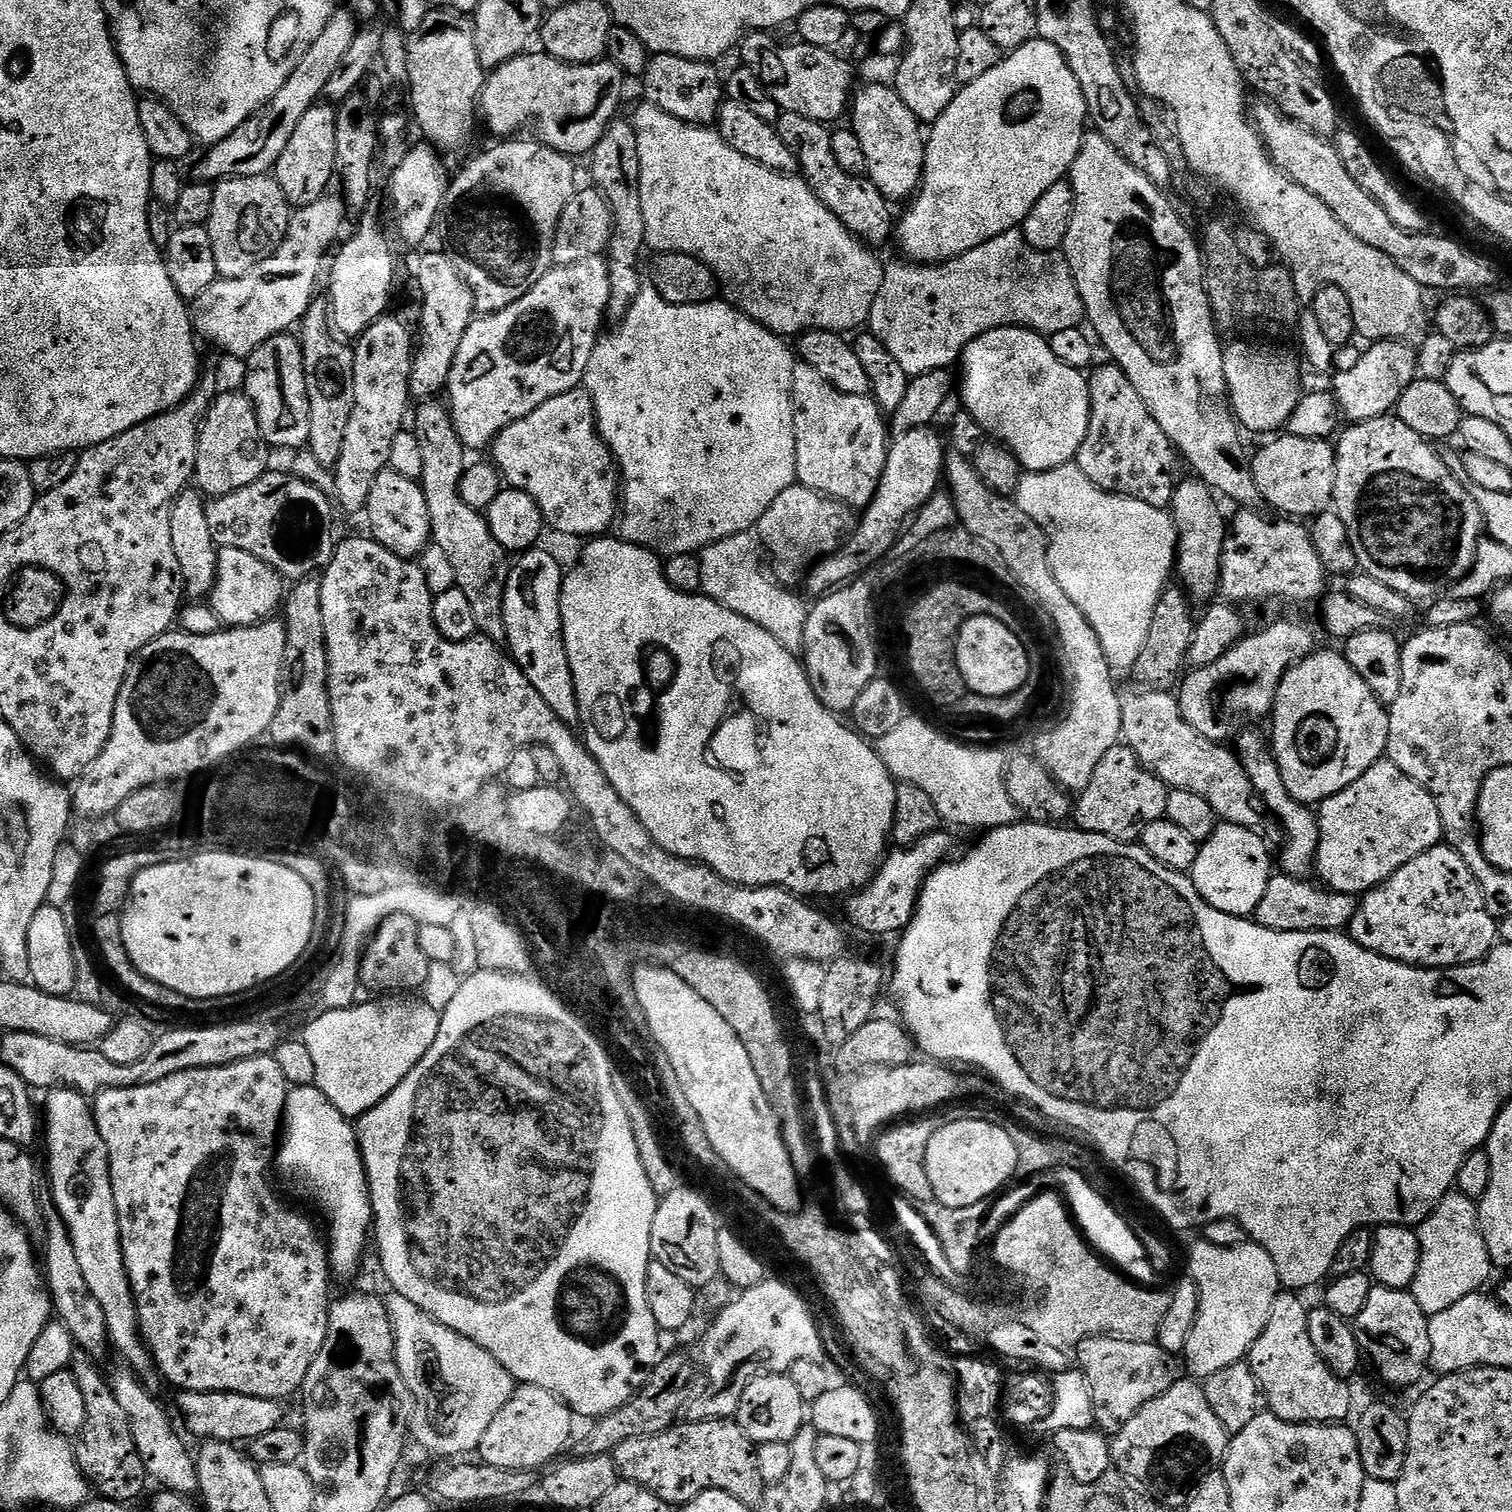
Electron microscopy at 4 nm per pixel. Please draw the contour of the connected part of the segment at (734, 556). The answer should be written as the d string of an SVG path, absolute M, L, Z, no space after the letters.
M739 532L713 544L707 544L698 555L702 566L700 592L703 595L726 606L726 610L734 610L734 614L742 614L742 618L750 618L750 622L758 622L758 626L762 626L764 630L774 634L774 638L778 638L778 642L782 642L782 646L786 646L786 650L799 653L803 649L809 601L803 595L801 595L802 597L795 596L792 593L795 591L791 587L776 581L776 577L766 567L766 553L759 539L752 532Z

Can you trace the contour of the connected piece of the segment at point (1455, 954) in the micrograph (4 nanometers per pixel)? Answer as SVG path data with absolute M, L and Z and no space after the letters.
M1437 846L1418 854L1390 878L1359 897L1356 913L1350 925L1350 935L1358 946L1391 960L1418 968L1457 968L1463 964L1478 964L1498 943L1497 917L1486 910L1486 902L1474 874L1455 850Z

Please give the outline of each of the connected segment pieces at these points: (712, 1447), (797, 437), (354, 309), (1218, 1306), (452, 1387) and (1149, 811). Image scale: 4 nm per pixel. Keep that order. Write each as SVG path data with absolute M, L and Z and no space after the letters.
M699 1418L693 1424L677 1422L672 1427L653 1436L635 1436L626 1438L626 1442L618 1442L610 1455L619 1479L629 1480L662 1498L662 1502L673 1506L689 1504L695 1496L706 1490L722 1490L738 1502L749 1506L759 1504L764 1493L766 1483L759 1473L758 1458L756 1457L757 1445L742 1430L732 1418Z
M798 362L794 366L794 446L796 447L796 479L808 488L818 490L823 496L831 496L852 510L868 507L878 490L878 482L884 473L890 428L886 423L885 413L881 412L871 395L855 396L838 390L814 366Z
M369 210L359 217L356 233L339 245L340 253L338 248L331 257L330 271L326 276L326 296L330 301L332 322L337 333L344 338L359 338L373 322L389 311L388 299L392 296L392 279L396 276L396 236L380 225L374 212Z
M1245 1242L1227 1248L1199 1243L1193 1246L1188 1256L1188 1268L1192 1271L1189 1272L1191 1279L1198 1286L1200 1305L1182 1359L1188 1363L1193 1377L1207 1378L1247 1357L1262 1330L1266 1330L1274 1298L1282 1291L1282 1285L1274 1258L1270 1258L1260 1244Z
M391 1291L383 1298L384 1305L388 1311L388 1317L392 1323L392 1333L396 1335L396 1364L400 1367L402 1378L406 1382L406 1386L412 1395L412 1404L414 1407L410 1412L410 1432L416 1440L428 1452L433 1452L436 1458L460 1458L463 1452L475 1453L479 1449L482 1442L482 1434L486 1434L486 1429L490 1427L490 1422L494 1422L494 1418L498 1418L498 1410L502 1410L502 1406L506 1406L506 1402L511 1398L514 1391L514 1381L512 1375L508 1373L504 1367L498 1362L498 1358L494 1358L486 1350L482 1350L482 1346L478 1346L474 1342L470 1342L470 1338L462 1338L462 1334L458 1334L454 1330L450 1330L446 1326L442 1326L434 1318L430 1318L418 1306L414 1306L414 1302L410 1302L410 1298L402 1298L402 1294Z
M1121 742L1106 753L1098 762L1090 786L1079 793L1074 804L1074 824L1081 832L1093 832L1109 836L1121 842L1139 841L1142 830L1150 822L1165 819L1166 798L1170 789L1144 763L1137 758L1134 750Z

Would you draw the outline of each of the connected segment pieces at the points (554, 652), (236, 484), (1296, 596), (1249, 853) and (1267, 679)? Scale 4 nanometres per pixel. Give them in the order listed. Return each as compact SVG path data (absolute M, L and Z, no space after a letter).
M543 547L530 548L521 552L511 561L508 570L508 581L504 591L504 613L506 614L506 641L507 651L516 665L530 678L530 686L542 694L542 699L558 714L562 723L576 726L580 723L580 707L574 690L574 678L570 670L570 658L566 654L564 641L564 627L562 626L562 610L560 609L560 595L566 575L565 569L560 569L560 564L548 552L543 552Z
M240 390L221 391L212 401L204 425L200 428L194 473L195 487L208 498L234 494L234 490L242 490L242 486L258 482L258 478L269 471L268 452L270 453L270 445L264 440L258 426L258 414L250 398Z
M1240 510L1230 520L1228 537L1224 539L1224 553L1220 559L1220 592L1229 592L1232 596L1241 596L1248 600L1312 600L1323 597L1326 592L1324 579L1326 573L1318 558L1318 550L1314 550L1312 533L1303 523L1292 518L1276 518L1267 520L1256 510Z
M1217 823L1208 840L1200 844L1190 879L1198 894L1214 910L1231 916L1251 917L1266 886L1274 875L1274 860L1268 857L1268 848L1259 831L1237 824Z
M1276 620L1269 628L1253 636L1252 633L1245 635L1235 648L1222 654L1222 658L1205 668L1191 669L1179 681L1178 699L1182 718L1186 718L1186 722L1202 734L1202 738L1217 742L1231 741L1237 735L1236 723L1239 720L1256 720L1271 713L1284 673L1317 648L1316 632L1304 620Z

